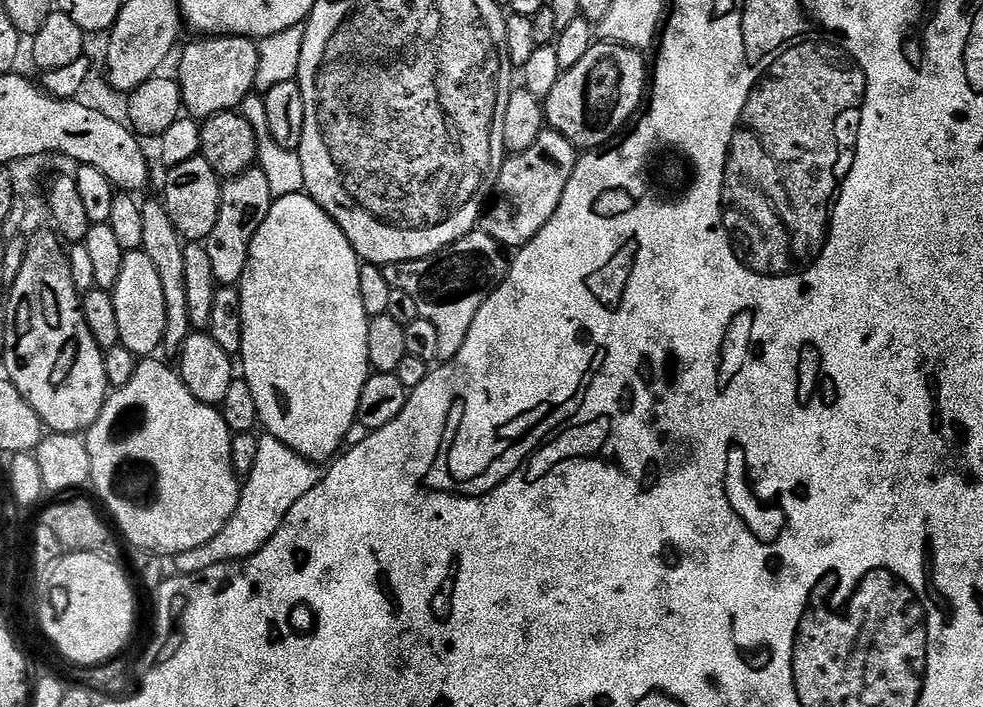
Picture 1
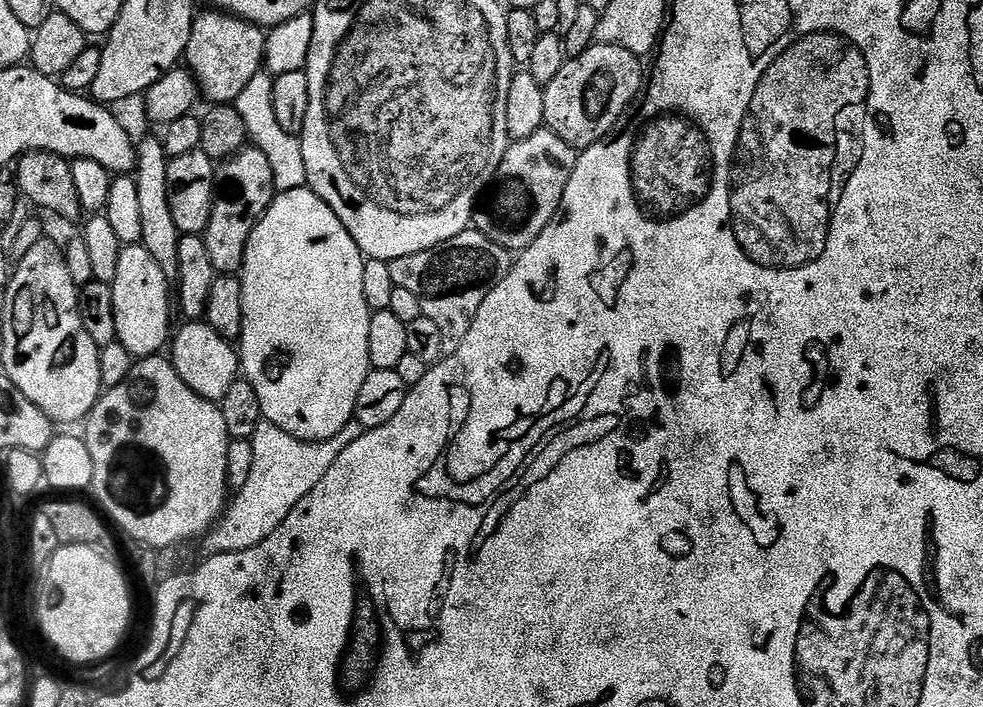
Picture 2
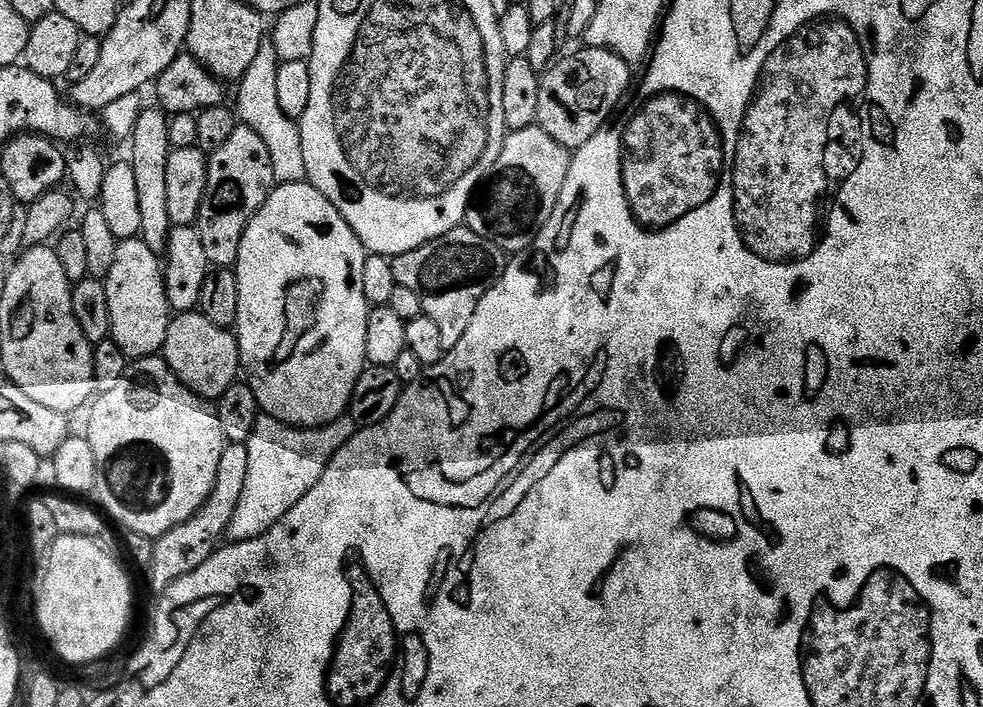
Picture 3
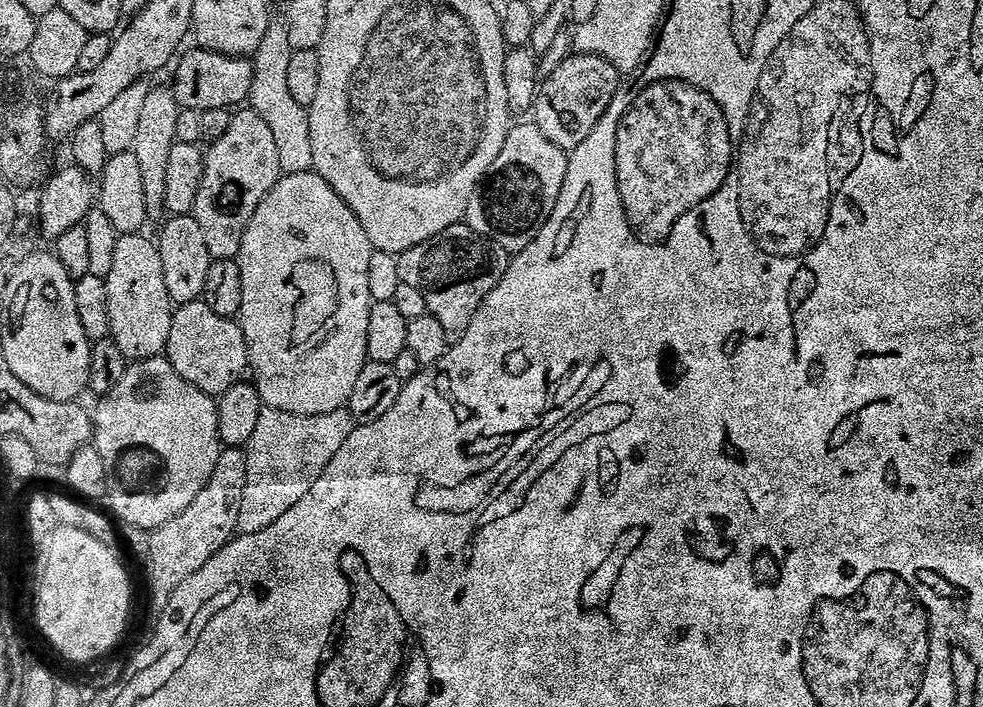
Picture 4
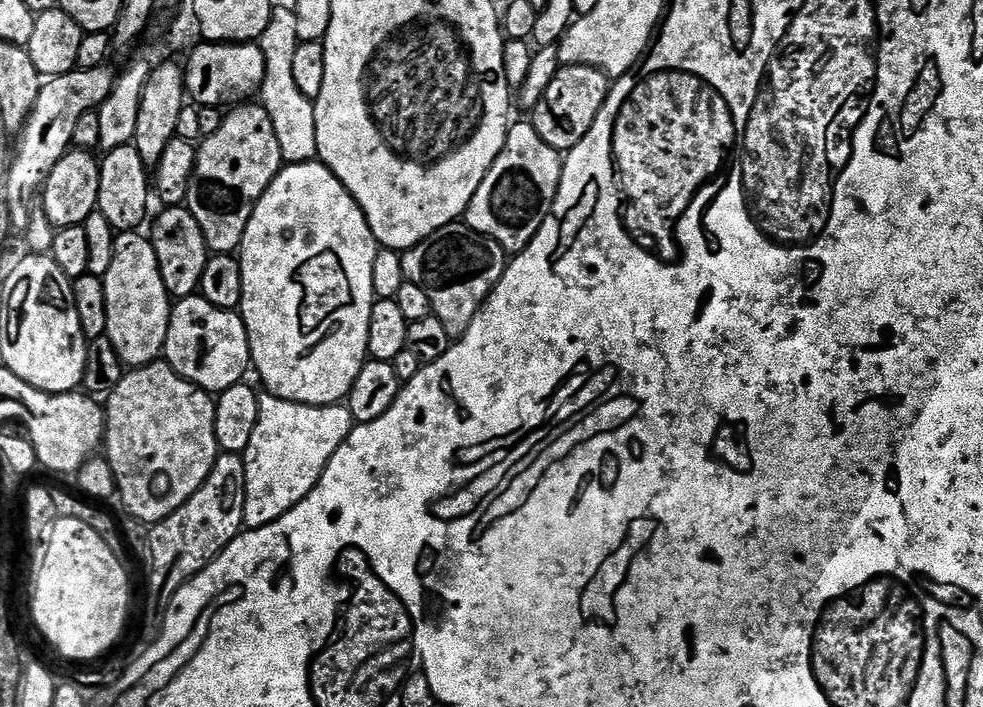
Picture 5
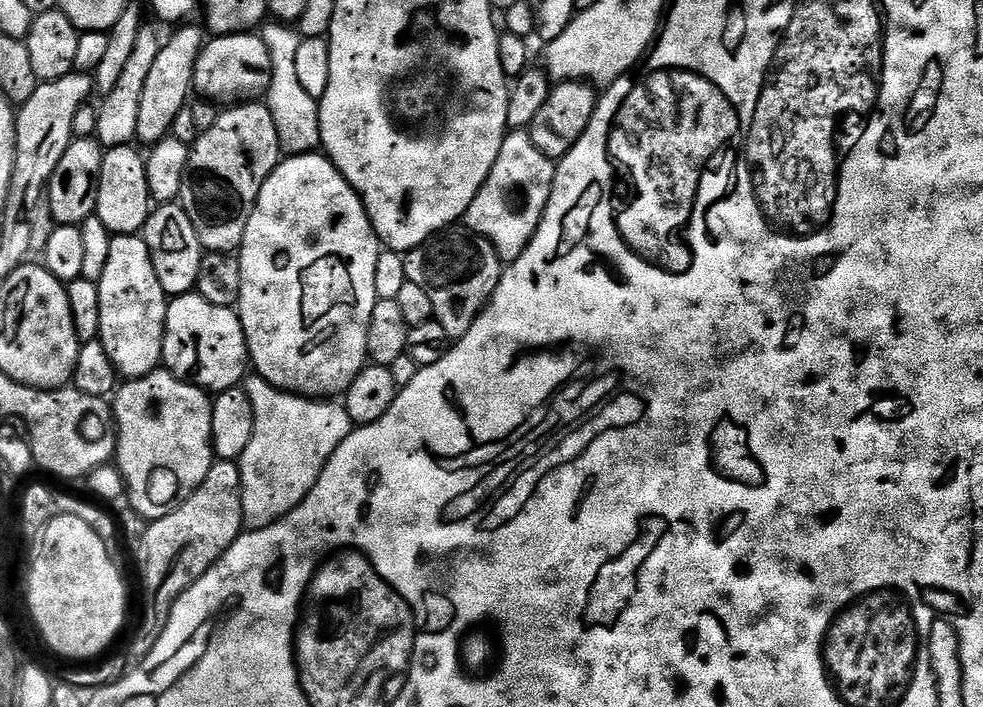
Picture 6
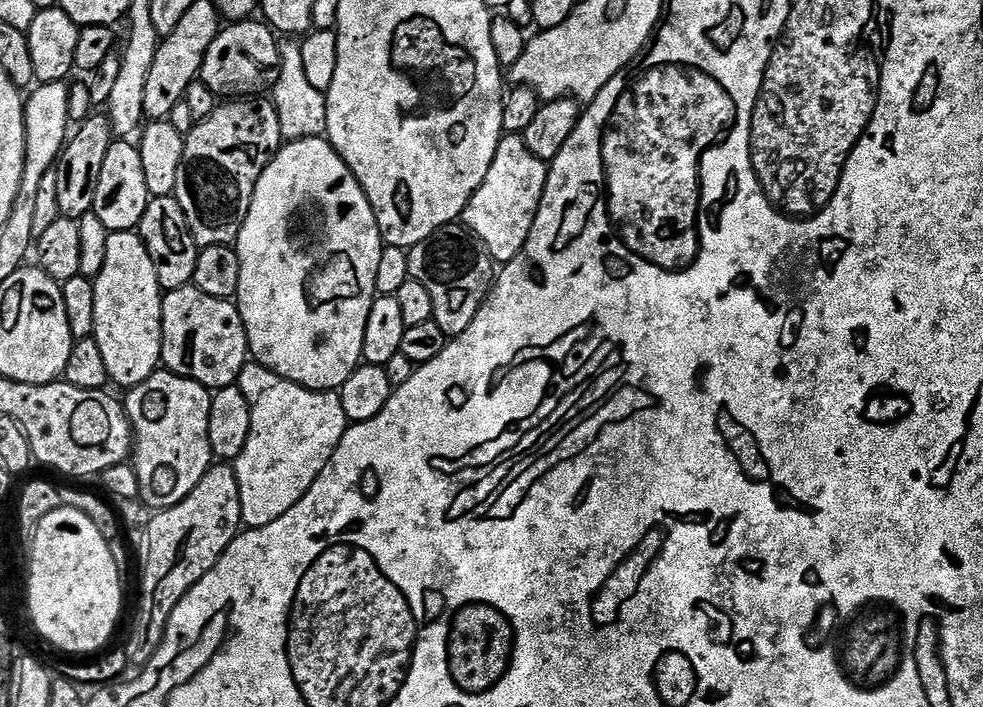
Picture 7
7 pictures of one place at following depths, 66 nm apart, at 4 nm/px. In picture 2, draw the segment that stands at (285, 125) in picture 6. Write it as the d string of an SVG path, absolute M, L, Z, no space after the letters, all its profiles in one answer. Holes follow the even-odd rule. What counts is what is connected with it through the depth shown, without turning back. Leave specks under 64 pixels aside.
M262 70L250 78L250 83L243 88L242 94L234 102L238 114L242 114L242 122L246 122L248 139L270 161L270 170L274 170L274 186L277 193L289 192L305 187L308 183L306 178L306 162L302 158L302 146L299 136L286 134L278 118L274 115L274 86L273 77L267 71Z

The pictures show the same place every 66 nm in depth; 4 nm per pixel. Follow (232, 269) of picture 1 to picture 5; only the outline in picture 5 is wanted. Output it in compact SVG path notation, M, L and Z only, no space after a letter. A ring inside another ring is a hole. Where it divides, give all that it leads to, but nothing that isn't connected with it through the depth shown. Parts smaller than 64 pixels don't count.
M256 102L233 107L225 115L222 126L199 141L196 169L188 179L186 207L194 222L198 222L198 230L202 230L209 253L232 254L239 249L254 206L270 182L274 182L283 164L270 114Z

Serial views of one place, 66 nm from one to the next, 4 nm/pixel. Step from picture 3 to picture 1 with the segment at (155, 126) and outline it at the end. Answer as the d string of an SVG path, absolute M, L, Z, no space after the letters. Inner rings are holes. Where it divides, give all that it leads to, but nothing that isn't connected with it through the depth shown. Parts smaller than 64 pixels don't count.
M159 199L144 200L142 210L142 251L146 258L158 270L158 278L162 281L162 294L166 298L166 334L163 351L179 353L186 338L193 331L190 326L190 314L186 310L186 258L184 257L185 241L178 234L174 222L170 222L170 214L164 209Z

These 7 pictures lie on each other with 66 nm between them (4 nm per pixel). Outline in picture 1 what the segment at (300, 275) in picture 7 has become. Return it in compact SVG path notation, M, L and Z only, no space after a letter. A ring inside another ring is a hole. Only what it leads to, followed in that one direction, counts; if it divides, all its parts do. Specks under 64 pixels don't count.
M299 192L293 196L281 196L273 199L272 209L266 218L266 222L262 222L262 226L258 226L258 234L254 234L254 242L250 246L250 258L246 262L246 274L240 279L239 290L242 298L242 346L238 353L238 360L244 363L244 372L242 379L248 383L250 390L254 393L254 402L258 402L258 414L260 415L259 423L264 424L263 431L269 436L278 438L278 442L282 442L290 450L294 450L298 455L306 460L313 462L331 461L345 447L344 439L347 431L356 423L356 415L358 414L358 398L362 398L362 386L366 386L369 376L373 375L372 363L370 362L370 346L366 346L366 334L368 333L368 321L370 317L366 314L366 306L362 306L362 294L358 291L358 274L360 273L361 259L357 256L356 251L350 246L350 242L346 238L346 234L342 234L342 230L338 226L338 222L334 222L334 218L330 218L330 214L326 214L326 210L322 210L322 206L318 206L318 202L313 200L311 196L304 192Z

